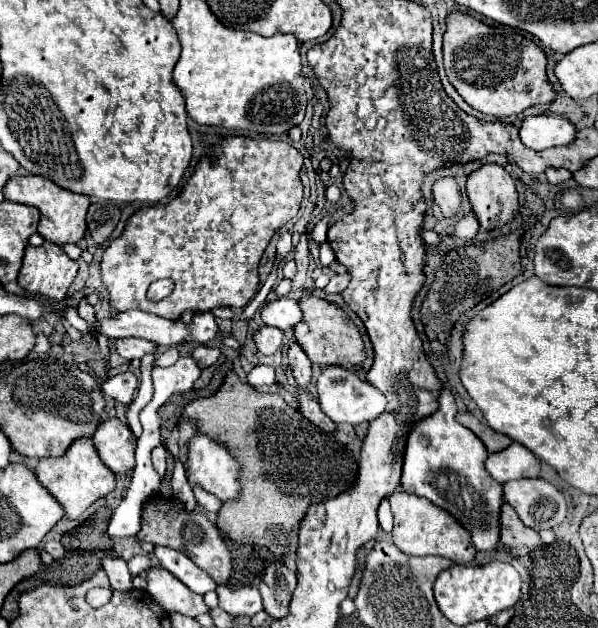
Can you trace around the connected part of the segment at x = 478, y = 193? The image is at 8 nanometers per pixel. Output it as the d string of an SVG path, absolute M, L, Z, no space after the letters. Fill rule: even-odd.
M483 164L467 176L465 188L481 228L503 226L519 208L515 182L501 164Z

